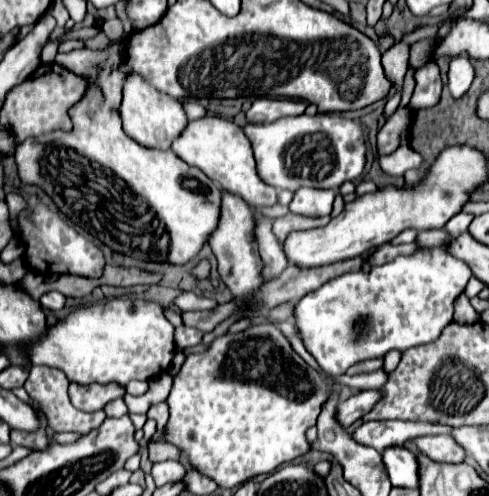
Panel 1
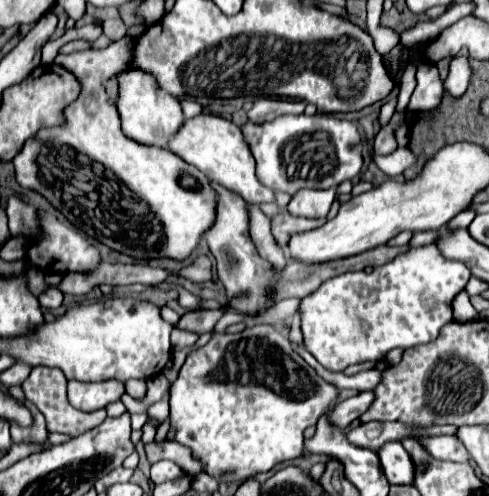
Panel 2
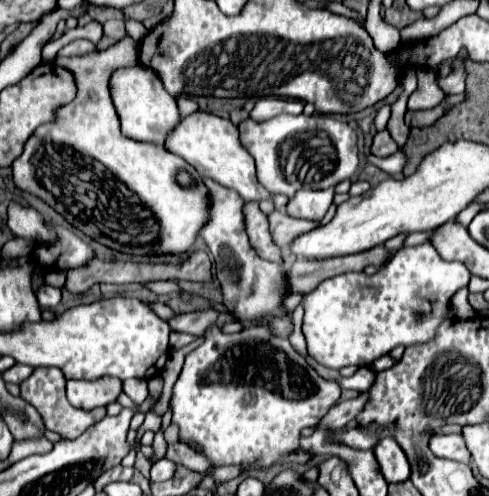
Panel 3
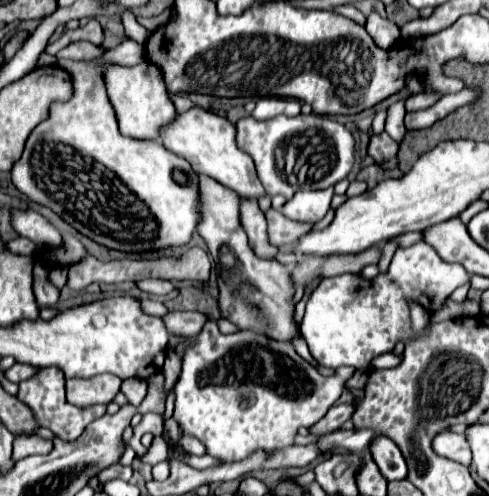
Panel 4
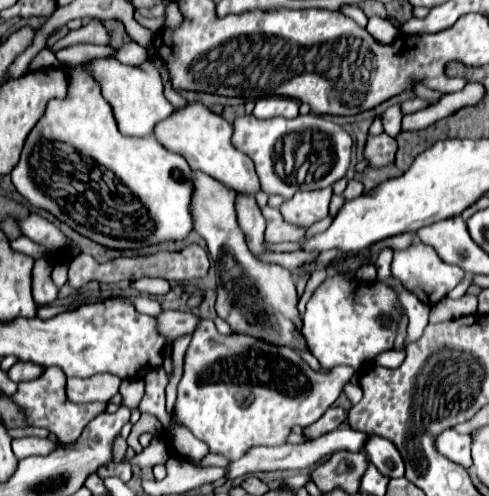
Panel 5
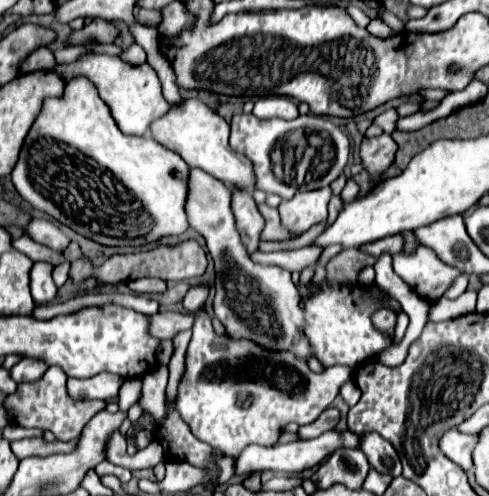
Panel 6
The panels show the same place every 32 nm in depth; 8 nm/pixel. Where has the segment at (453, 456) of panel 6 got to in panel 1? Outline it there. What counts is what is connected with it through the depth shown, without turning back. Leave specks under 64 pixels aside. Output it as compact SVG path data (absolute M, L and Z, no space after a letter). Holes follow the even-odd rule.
M420 436L414 438L412 444L418 448L420 454L428 456L434 462L448 462L448 464L460 464L464 462L464 448L450 440L450 436Z

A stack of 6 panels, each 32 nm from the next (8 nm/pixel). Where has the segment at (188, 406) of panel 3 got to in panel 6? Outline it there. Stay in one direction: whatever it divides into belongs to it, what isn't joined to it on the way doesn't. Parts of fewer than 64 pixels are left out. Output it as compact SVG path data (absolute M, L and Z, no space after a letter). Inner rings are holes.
M196 312L196 322L192 328L192 340L186 352L186 372L178 386L176 410L180 418L190 426L192 434L210 444L214 450L224 452L224 456L238 458L242 450L250 444L276 446L284 434L284 426L296 422L300 426L314 422L340 394L344 382L352 380L354 370L350 366L332 366L320 374L314 374L308 364L288 350L270 350L260 344L252 344L248 338L228 338L218 336L212 328L212 320L204 312Z

